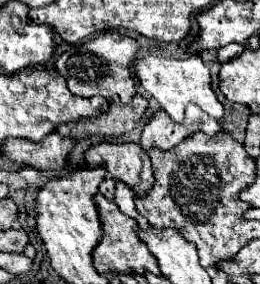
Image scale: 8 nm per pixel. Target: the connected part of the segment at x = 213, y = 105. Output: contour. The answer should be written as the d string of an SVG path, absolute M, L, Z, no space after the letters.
M156 55L140 57L134 63L134 71L136 71L136 77L140 79L142 87L160 103L160 107L170 115L172 121L176 121L176 123L184 121L184 109L186 109L188 103L198 105L200 109L204 109L204 113L208 113L216 121L224 119L224 107L216 99L216 95L210 87L210 71L202 63L200 57L192 57L192 59L186 59L186 61L162 59L162 57L156 57Z

